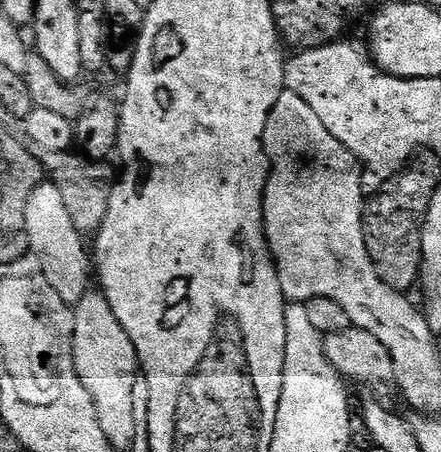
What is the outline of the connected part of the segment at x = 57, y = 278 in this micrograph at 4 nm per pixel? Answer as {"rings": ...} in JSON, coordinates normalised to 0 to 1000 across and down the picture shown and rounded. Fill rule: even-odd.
{"rings":[[[113,400],[86,405],[61,445],[61,524],[73,571],[88,577],[98,613],[116,628],[116,639],[143,657],[143,666],[170,675],[206,642],[206,555],[195,522],[186,520],[143,454],[136,420]]]}

